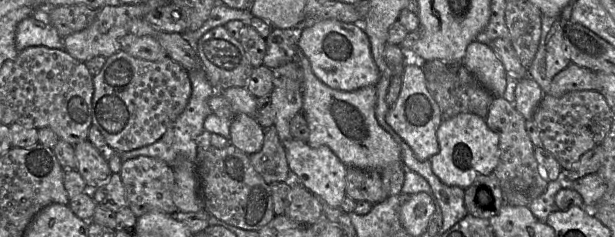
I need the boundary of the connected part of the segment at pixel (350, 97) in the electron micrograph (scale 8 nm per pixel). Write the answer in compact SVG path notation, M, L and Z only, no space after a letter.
M300 49L298 65L301 69L302 114L309 129L307 144L310 147L328 146L347 167L358 169L382 171L394 163L402 163L400 147L376 120L376 85L350 92L332 89L313 74Z

